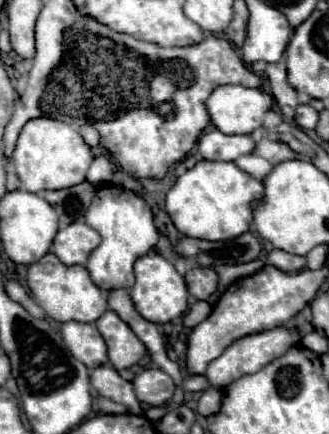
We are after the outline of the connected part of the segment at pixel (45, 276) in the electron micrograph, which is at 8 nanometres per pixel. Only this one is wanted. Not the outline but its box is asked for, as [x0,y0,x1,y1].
[28,254,108,322]

